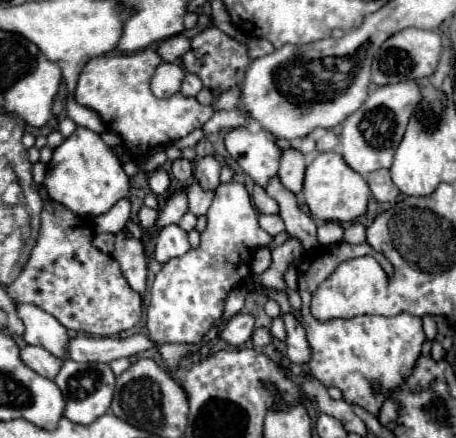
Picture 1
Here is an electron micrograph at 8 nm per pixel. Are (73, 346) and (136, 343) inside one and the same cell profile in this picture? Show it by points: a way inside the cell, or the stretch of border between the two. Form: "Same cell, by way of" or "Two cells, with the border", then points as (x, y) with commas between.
Same cell, by way of (104, 347)

